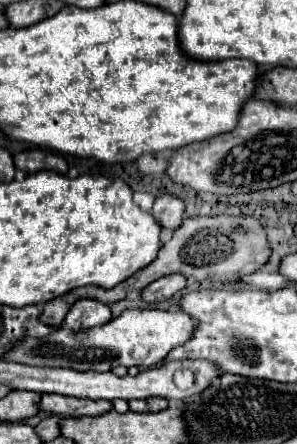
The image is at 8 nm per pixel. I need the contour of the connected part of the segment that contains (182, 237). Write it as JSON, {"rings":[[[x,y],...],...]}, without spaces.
{"rings":[[[236,216],[186,218],[182,222],[182,226],[172,232],[172,238],[166,244],[162,244],[156,260],[150,262],[150,266],[142,268],[138,274],[134,274],[134,278],[128,278],[126,282],[114,286],[112,290],[104,290],[98,286],[74,288],[64,296],[46,302],[40,320],[44,324],[50,324],[50,326],[60,326],[62,320],[66,318],[70,306],[78,298],[94,298],[98,302],[112,304],[112,302],[124,300],[126,292],[130,292],[130,290],[140,292],[142,288],[146,288],[154,280],[158,280],[162,276],[170,276],[170,274],[194,276],[198,282],[204,282],[204,280],[222,282],[222,284],[234,282],[234,280],[246,276],[250,272],[256,272],[266,262],[268,256],[270,256],[270,250],[266,244],[266,232],[262,230],[262,224],[256,218],[250,218],[250,216],[240,216],[240,218],[236,218]]]}

